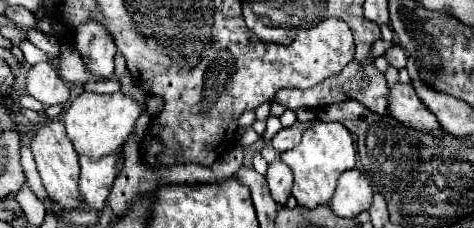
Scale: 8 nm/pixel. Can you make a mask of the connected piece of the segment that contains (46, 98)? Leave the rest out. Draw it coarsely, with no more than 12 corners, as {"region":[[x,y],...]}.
{"region":[[47,62],[27,70],[27,92],[45,106],[65,104],[67,84]]}

